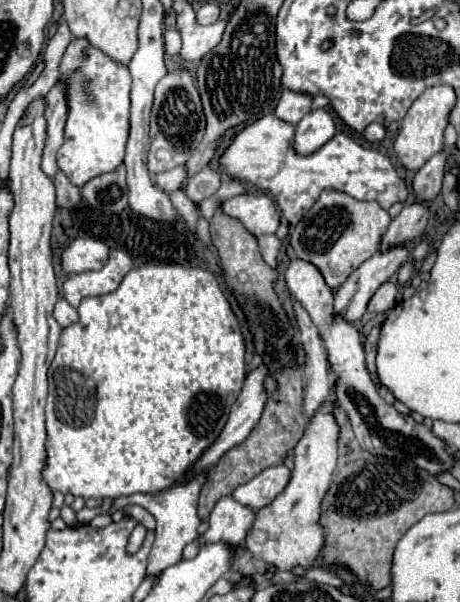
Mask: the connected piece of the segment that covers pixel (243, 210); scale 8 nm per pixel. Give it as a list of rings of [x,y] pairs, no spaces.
[[[258,193],[226,199],[224,211],[226,215],[240,219],[246,225],[246,229],[250,229],[254,235],[276,233],[280,223],[280,215],[276,211],[274,201]]]

